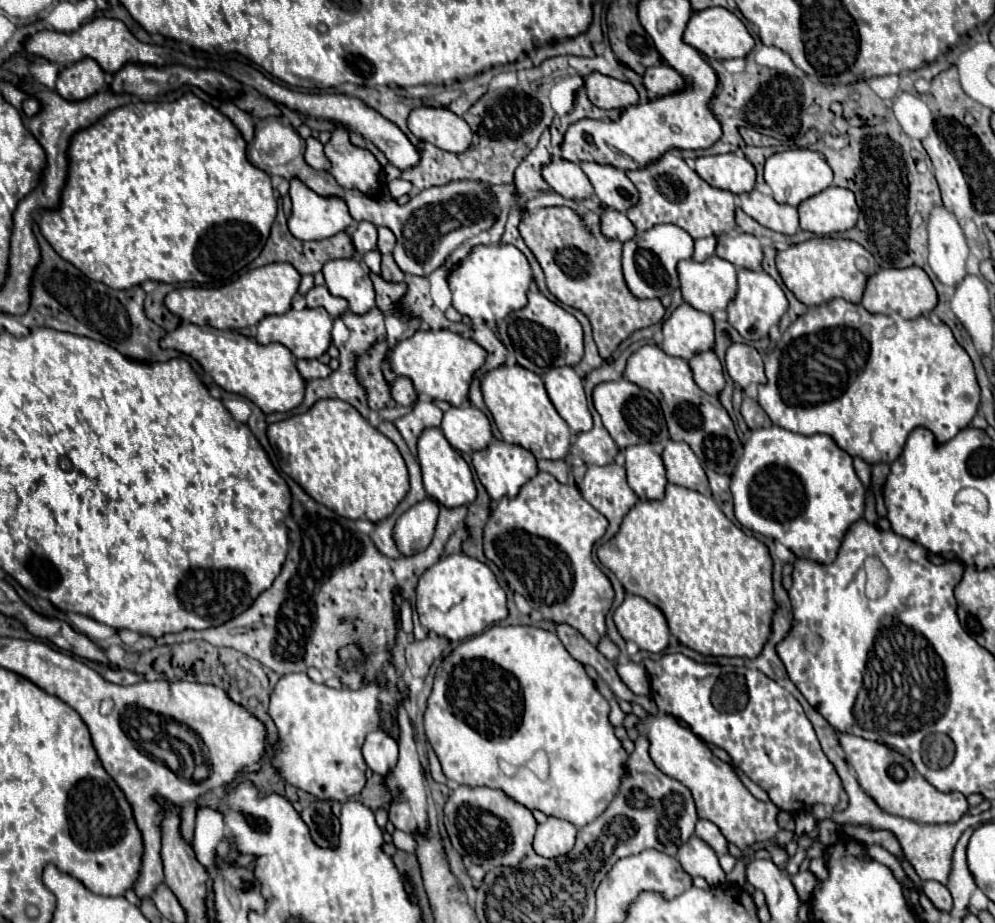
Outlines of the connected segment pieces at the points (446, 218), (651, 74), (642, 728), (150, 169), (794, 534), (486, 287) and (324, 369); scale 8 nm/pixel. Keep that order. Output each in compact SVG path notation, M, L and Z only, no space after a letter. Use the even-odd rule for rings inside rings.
M298 155L294 161L286 165L272 167L270 173L282 175L284 179L300 179L306 187L316 191L318 195L340 195L348 207L350 215L356 221L370 221L376 227L384 225L394 231L398 243L394 249L394 259L398 267L404 273L428 277L432 271L442 267L446 259L462 247L472 237L480 235L482 231L488 231L496 223L496 197L488 193L488 183L478 179L458 179L448 181L440 187L430 187L420 191L418 195L410 197L406 205L398 205L396 201L384 201L380 197L372 199L370 195L358 191L358 189L342 189L336 179L328 171L316 171L310 165L306 165L304 157Z
M658 65L646 69L646 73L642 75L642 85L660 97L682 89L686 85L686 79L680 73L676 73L672 67Z
M650 715L648 719L642 719L636 729L640 731L640 735L644 735L650 743L650 759L654 761L654 765L666 773L668 777L684 783L696 801L696 809L698 809L698 817L700 819L708 819L714 825L720 827L722 835L734 843L740 849L746 849L748 845L752 845L754 841L768 841L778 833L778 825L776 825L776 805L774 803L764 803L758 801L738 779L738 775L734 773L734 769L720 761L718 757L714 757L706 743L696 737L690 729L682 727L676 723L674 717L670 715Z
M184 93L180 99L164 103L164 101L130 101L128 105L122 105L104 117L100 117L94 125L80 129L72 135L68 145L68 179L62 187L60 195L60 207L58 209L44 209L40 213L40 233L48 239L48 243L54 247L54 251L78 267L88 279L96 279L112 289L130 289L134 285L140 285L148 279L162 281L162 283L186 283L194 281L204 287L222 287L224 283L230 283L238 279L248 265L260 255L268 231L276 219L276 199L272 191L272 183L268 173L254 167L246 157L246 141L242 139L240 131L232 125L232 121L222 115L218 109L214 109L210 103L204 103L194 93Z
M772 425L768 429L756 429L756 431L752 431L752 437L744 443L744 453L740 457L740 463L738 463L736 471L734 471L734 475L732 475L730 489L732 489L732 495L734 495L734 513L736 513L736 519L744 527L748 527L748 529L752 529L752 531L756 531L756 533L760 533L764 537L772 537L772 539L780 541L782 545L786 545L796 557L810 559L810 561L816 561L816 563L832 563L836 559L838 549L842 545L842 539L844 539L848 527L854 521L858 521L858 519L864 517L864 505L866 505L866 489L864 489L862 481L858 479L858 475L856 475L856 471L852 467L852 457L846 451L842 451L830 435L810 435L810 437L804 437L804 435L786 431L782 427L776 427L776 425Z
M474 245L464 259L458 259L448 273L452 291L452 305L458 313L470 319L484 319L488 323L504 319L508 313L526 305L526 291L532 281L532 271L526 257L512 245Z
M298 359L296 361L296 369L300 371L300 375L308 381L308 379L320 379L320 377L328 377L330 375L330 367L320 363L318 359Z

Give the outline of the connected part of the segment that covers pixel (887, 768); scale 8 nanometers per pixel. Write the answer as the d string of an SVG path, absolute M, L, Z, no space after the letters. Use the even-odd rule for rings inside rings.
M844 733L838 735L838 741L844 749L848 765L856 771L860 787L876 801L876 805L882 811L904 819L912 819L916 823L956 823L968 811L968 801L964 795L944 795L916 771L908 757L888 749L886 745Z

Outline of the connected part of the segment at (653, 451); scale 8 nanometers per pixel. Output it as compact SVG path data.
M640 443L624 449L624 467L630 489L638 499L662 499L666 487L664 463L660 459L660 443Z

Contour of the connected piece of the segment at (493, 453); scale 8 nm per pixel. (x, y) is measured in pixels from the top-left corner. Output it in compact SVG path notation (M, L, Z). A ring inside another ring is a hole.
M494 439L486 449L482 451L474 451L472 453L472 465L476 469L476 475L480 479L480 483L486 487L488 495L498 501L502 497L514 497L520 487L532 479L532 475L538 473L536 469L536 459L530 451L518 447L518 445L510 445L510 443L504 443L504 441L498 441Z

